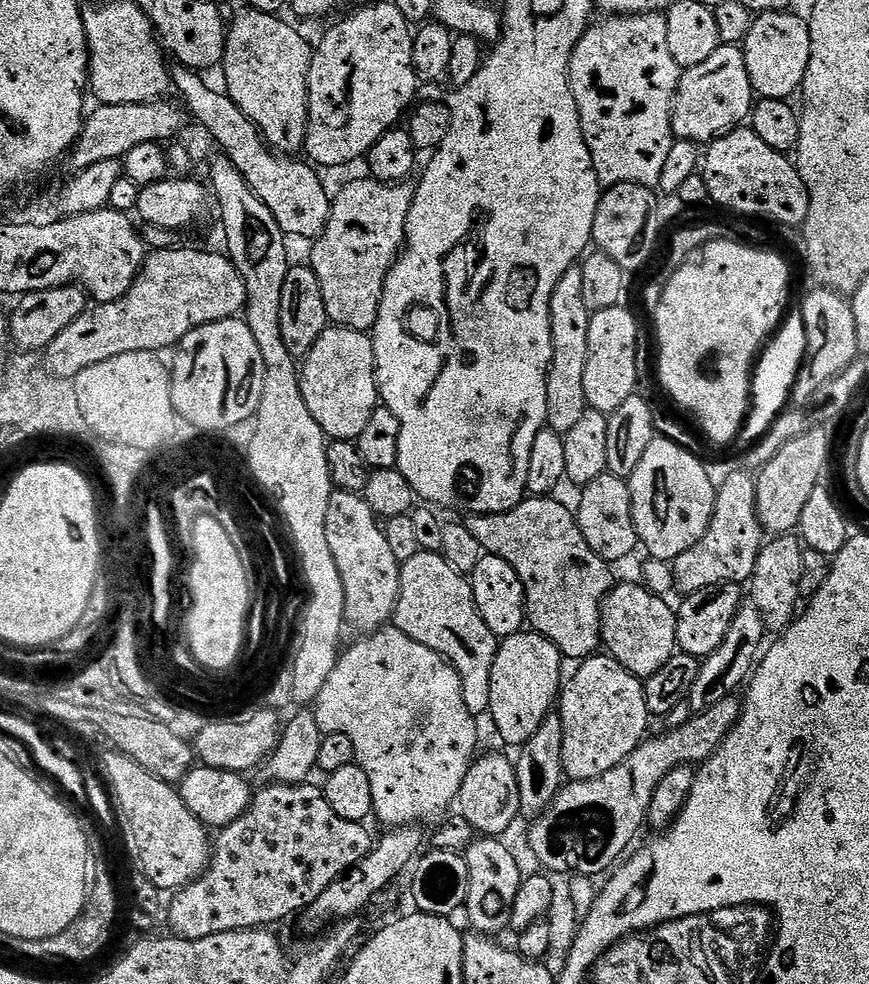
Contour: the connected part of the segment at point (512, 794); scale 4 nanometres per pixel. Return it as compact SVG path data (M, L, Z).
M498 753L489 756L477 755L473 760L466 778L462 778L462 790L458 797L458 815L470 822L473 833L484 838L500 838L504 831L521 815L518 798L518 778L516 765Z

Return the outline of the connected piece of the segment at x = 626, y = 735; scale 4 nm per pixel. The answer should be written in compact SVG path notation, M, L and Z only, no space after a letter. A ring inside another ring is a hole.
M607 654L588 657L579 665L572 677L567 677L558 697L558 711L562 718L562 762L564 776L569 781L589 780L614 770L649 735L650 717L646 706L646 694L641 677L630 674Z

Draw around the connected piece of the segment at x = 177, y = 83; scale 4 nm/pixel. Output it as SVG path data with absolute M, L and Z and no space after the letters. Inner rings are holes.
M183 66L173 67L170 72L171 87L180 91L179 99L190 113L191 119L193 116L195 123L211 134L215 147L230 158L234 166L238 166L238 174L246 178L250 190L254 190L254 194L262 198L266 210L274 214L274 222L278 222L285 237L301 236L307 242L317 240L326 230L332 209L330 192L328 196L320 181L321 173L303 159L296 160L300 158L269 148L260 135L260 129L254 126L254 122L250 122L250 118L246 118L246 114L242 114L240 107L223 91L215 92L210 85L204 84L200 76L203 75L199 71Z

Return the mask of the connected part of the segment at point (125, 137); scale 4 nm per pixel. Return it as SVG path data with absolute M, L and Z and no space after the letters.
M161 98L151 104L100 104L93 112L91 109L87 113L80 137L66 157L66 164L77 174L106 159L123 161L124 156L130 154L134 146L142 146L142 142L163 145L175 141L184 124L184 116L186 120L186 112L179 103L167 104L166 101L167 99Z

